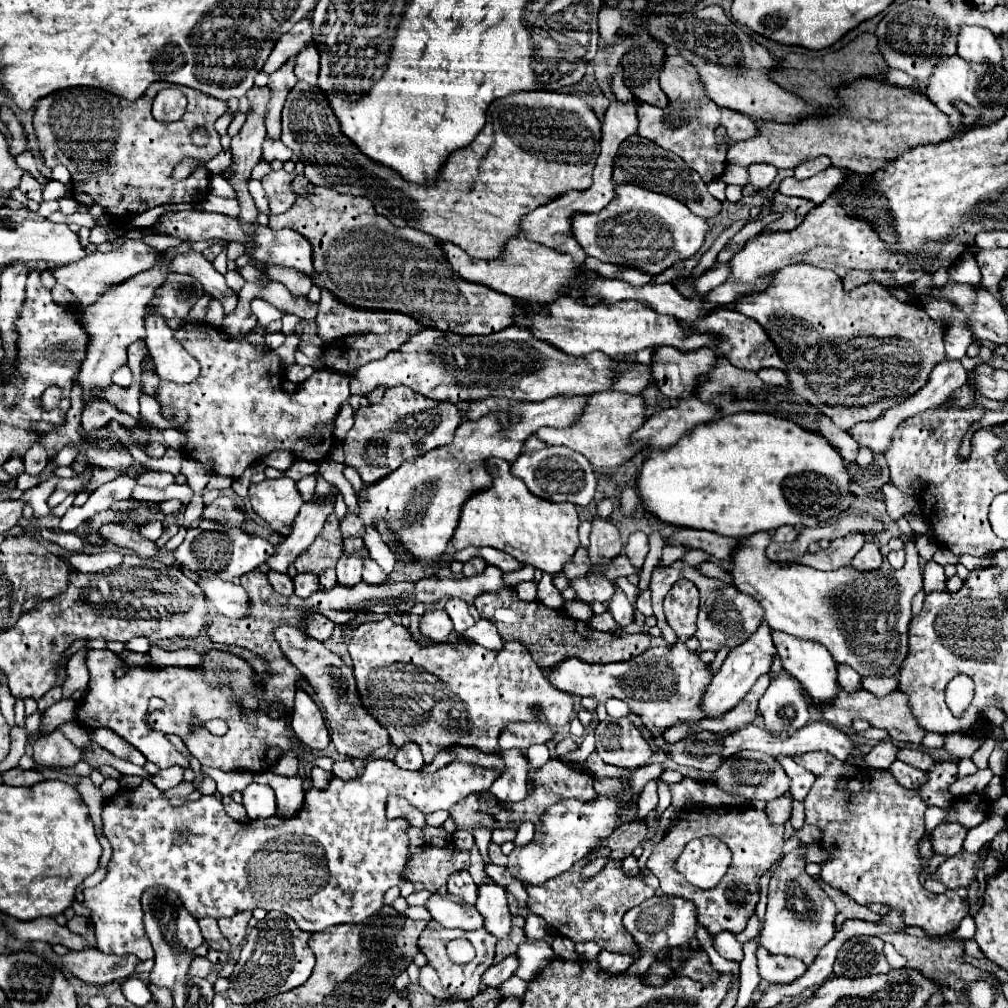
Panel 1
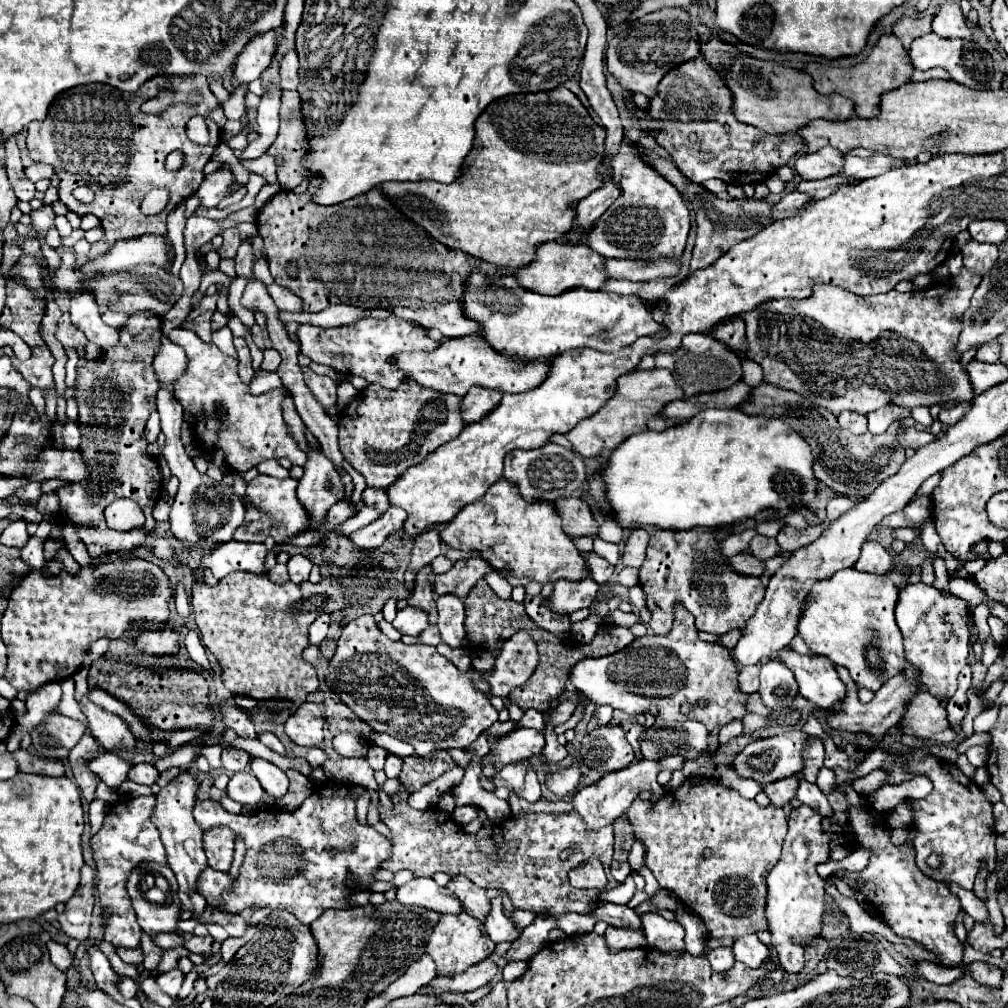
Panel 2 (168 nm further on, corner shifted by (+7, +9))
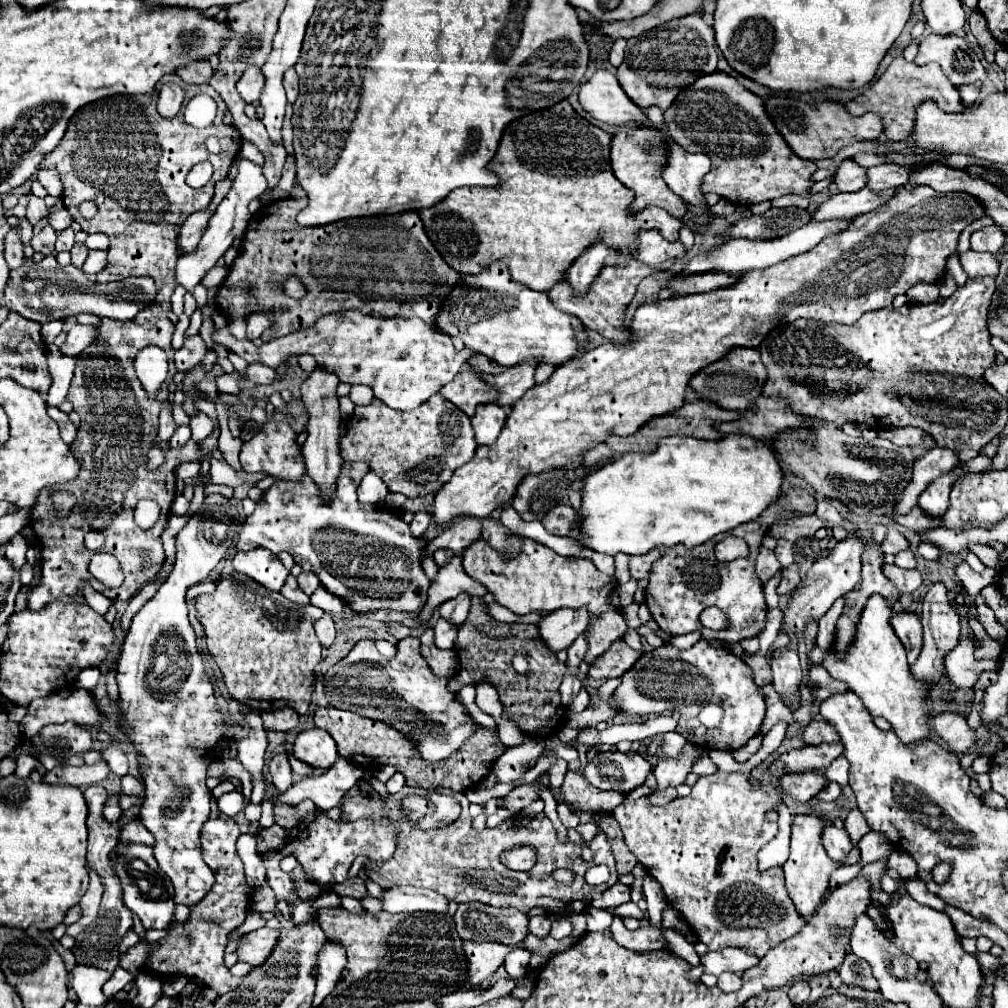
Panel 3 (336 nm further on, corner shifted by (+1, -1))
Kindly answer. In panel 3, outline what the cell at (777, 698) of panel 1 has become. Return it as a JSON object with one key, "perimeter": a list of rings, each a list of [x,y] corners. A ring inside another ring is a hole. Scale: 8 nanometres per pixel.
{"perimeter":[[[782,650],[780,654],[774,654],[770,668],[772,668],[772,688],[780,694],[782,700],[798,694],[802,684],[802,668],[798,652]]]}

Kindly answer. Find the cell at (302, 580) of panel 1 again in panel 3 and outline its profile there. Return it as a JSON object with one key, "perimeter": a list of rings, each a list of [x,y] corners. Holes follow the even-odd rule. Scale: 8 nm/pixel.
{"perimeter":[[[302,572],[296,580],[298,580],[298,586],[300,586],[308,596],[310,596],[310,594],[316,590],[316,586],[320,584],[318,578],[316,578],[316,574],[306,574],[306,572]]]}

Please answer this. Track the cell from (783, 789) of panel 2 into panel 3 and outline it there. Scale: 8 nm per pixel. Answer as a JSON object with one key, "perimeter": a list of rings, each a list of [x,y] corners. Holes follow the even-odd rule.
{"perimeter":[[[804,772],[804,774],[786,774],[780,778],[780,792],[782,796],[794,802],[808,802],[826,786],[824,776],[818,772]]]}

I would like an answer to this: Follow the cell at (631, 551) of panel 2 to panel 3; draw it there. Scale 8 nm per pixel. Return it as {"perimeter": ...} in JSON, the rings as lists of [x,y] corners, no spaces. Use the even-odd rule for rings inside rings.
{"perimeter":[[[654,548],[642,556],[634,556],[630,558],[630,574],[634,580],[640,580],[640,578],[648,578],[648,572],[650,572],[650,566],[654,560],[658,560],[662,556],[662,550],[660,548]]]}

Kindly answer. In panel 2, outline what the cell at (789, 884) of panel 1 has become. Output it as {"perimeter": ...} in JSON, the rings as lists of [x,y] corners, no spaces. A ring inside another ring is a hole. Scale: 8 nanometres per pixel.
{"perimeter":[[[808,806],[794,808],[790,812],[790,820],[788,820],[788,834],[784,838],[782,858],[766,878],[766,882],[768,882],[768,908],[766,908],[768,932],[772,934],[772,942],[774,942],[780,966],[788,974],[800,974],[804,970],[804,942],[812,940],[822,930],[826,882],[818,876],[816,866],[822,862],[828,862],[828,860],[830,860],[830,840],[828,840],[828,834],[820,826],[820,816],[816,816],[816,812],[812,812],[812,808],[808,808]]]}

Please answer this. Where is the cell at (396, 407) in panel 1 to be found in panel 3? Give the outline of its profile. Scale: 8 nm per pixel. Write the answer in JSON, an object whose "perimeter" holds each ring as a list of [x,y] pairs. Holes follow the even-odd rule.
{"perimeter":[[[440,394],[410,412],[392,410],[378,398],[368,406],[356,406],[348,432],[340,440],[344,462],[370,462],[370,470],[384,480],[388,490],[404,496],[434,494],[458,466],[472,460],[476,446],[470,418]]]}

